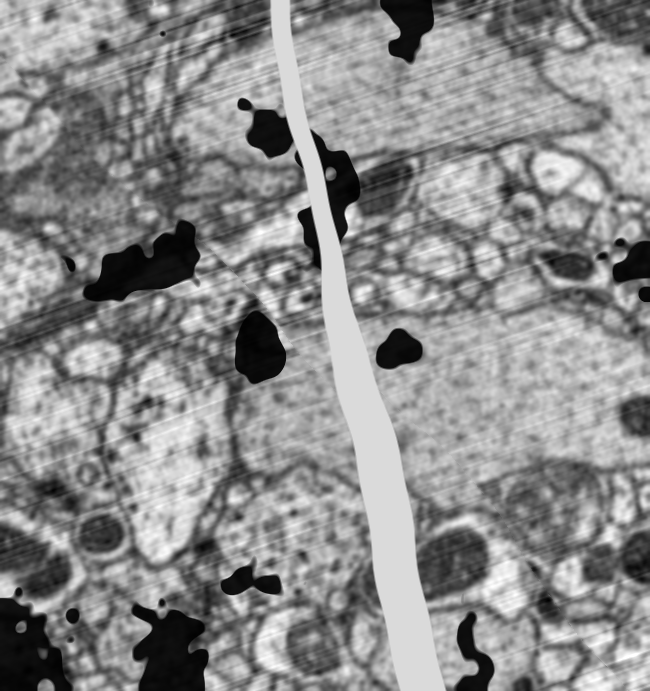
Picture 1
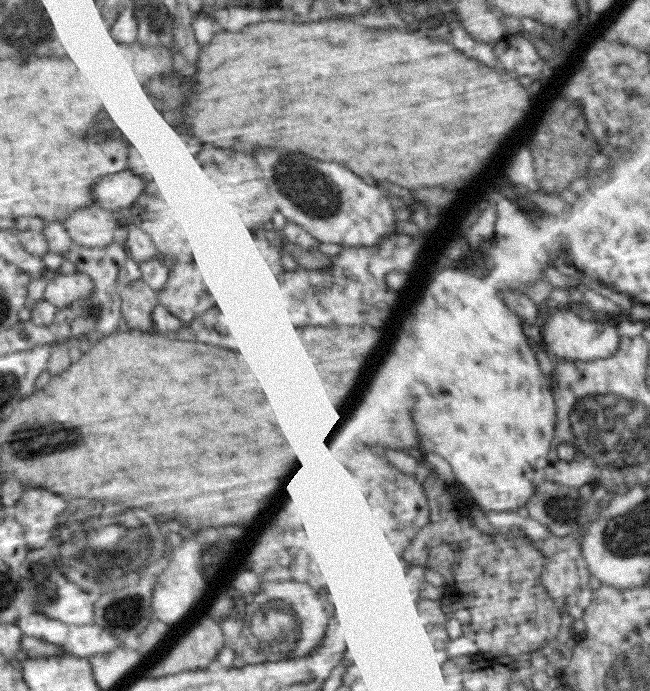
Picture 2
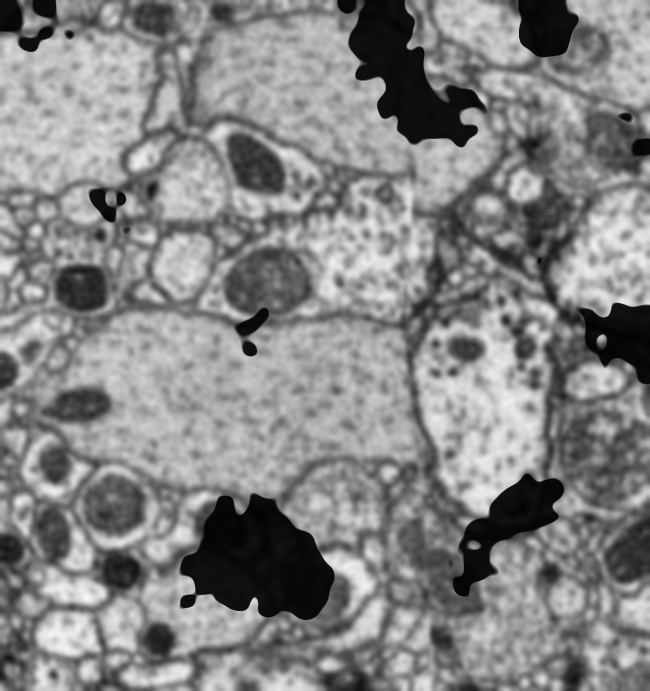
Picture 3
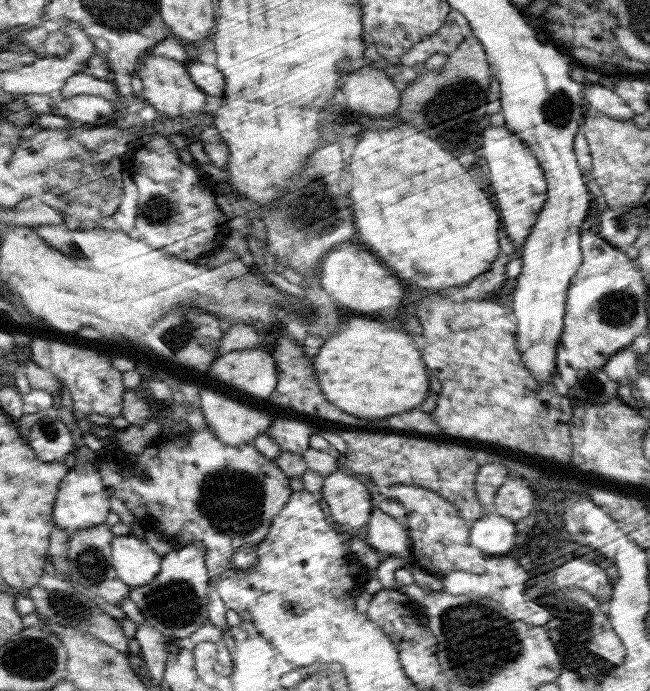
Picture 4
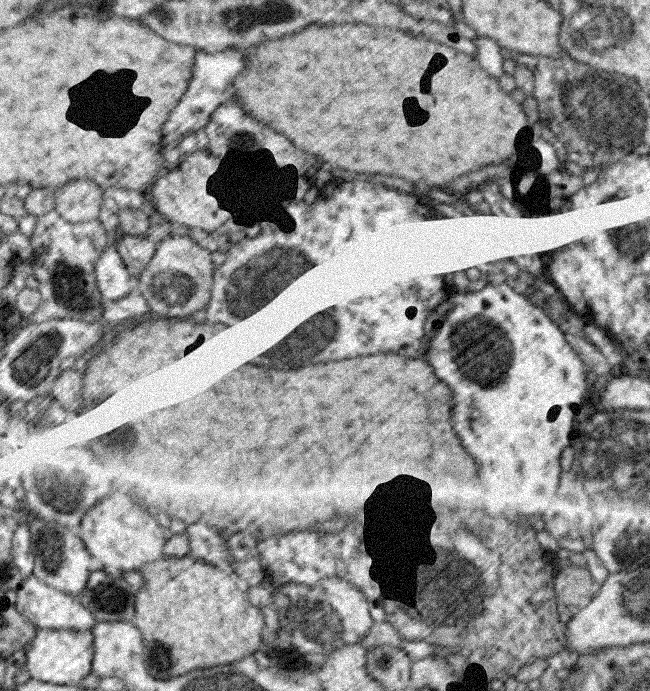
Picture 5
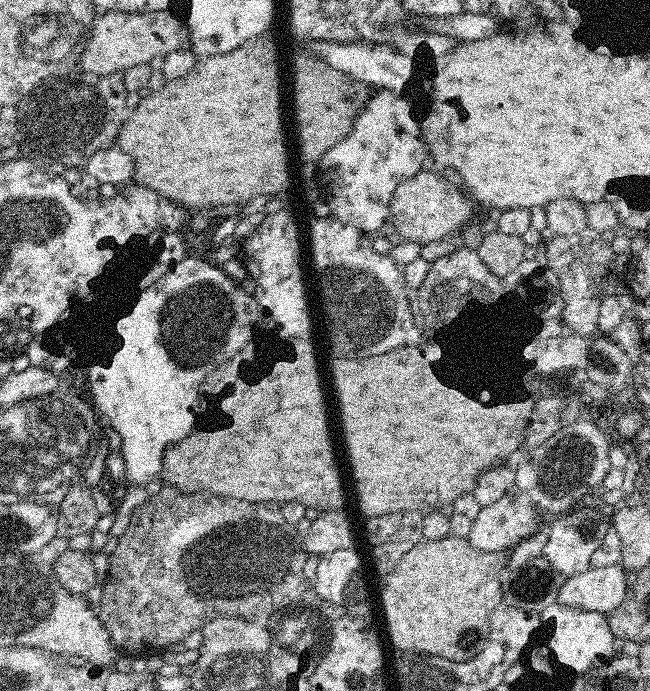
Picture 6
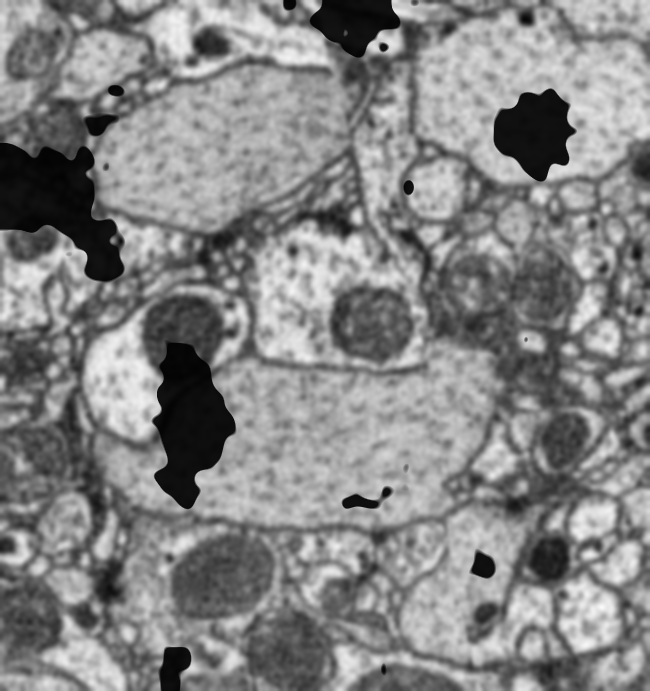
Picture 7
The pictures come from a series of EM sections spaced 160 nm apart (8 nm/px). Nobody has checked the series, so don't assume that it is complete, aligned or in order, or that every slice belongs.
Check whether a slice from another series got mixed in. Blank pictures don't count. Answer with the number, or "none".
4

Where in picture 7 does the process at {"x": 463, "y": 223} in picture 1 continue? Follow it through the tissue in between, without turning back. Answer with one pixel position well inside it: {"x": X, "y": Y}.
{"x": 436, "y": 191}

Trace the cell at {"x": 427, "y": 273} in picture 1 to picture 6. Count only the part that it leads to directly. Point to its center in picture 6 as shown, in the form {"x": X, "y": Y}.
{"x": 460, "y": 296}

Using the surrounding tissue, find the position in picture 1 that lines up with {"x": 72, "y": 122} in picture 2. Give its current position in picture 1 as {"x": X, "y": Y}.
{"x": 577, "y": 101}

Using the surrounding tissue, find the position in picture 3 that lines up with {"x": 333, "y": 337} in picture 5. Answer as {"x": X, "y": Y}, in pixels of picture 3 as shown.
{"x": 318, "y": 300}

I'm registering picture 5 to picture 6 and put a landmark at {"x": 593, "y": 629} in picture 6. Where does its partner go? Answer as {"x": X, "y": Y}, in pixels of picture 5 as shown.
{"x": 38, "y": 639}

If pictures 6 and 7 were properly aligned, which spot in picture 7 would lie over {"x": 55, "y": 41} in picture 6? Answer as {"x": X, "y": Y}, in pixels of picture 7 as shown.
{"x": 50, "y": 57}

